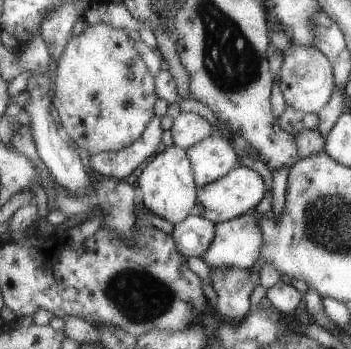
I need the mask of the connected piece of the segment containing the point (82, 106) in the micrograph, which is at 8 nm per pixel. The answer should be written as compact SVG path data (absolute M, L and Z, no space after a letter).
M102 22L87 26L80 34L74 34L56 66L53 104L57 109L63 132L77 147L91 154L124 150L132 146L153 120L154 102L157 98L156 75L144 64L142 54L136 49L136 40L128 36L130 31L114 28Z

